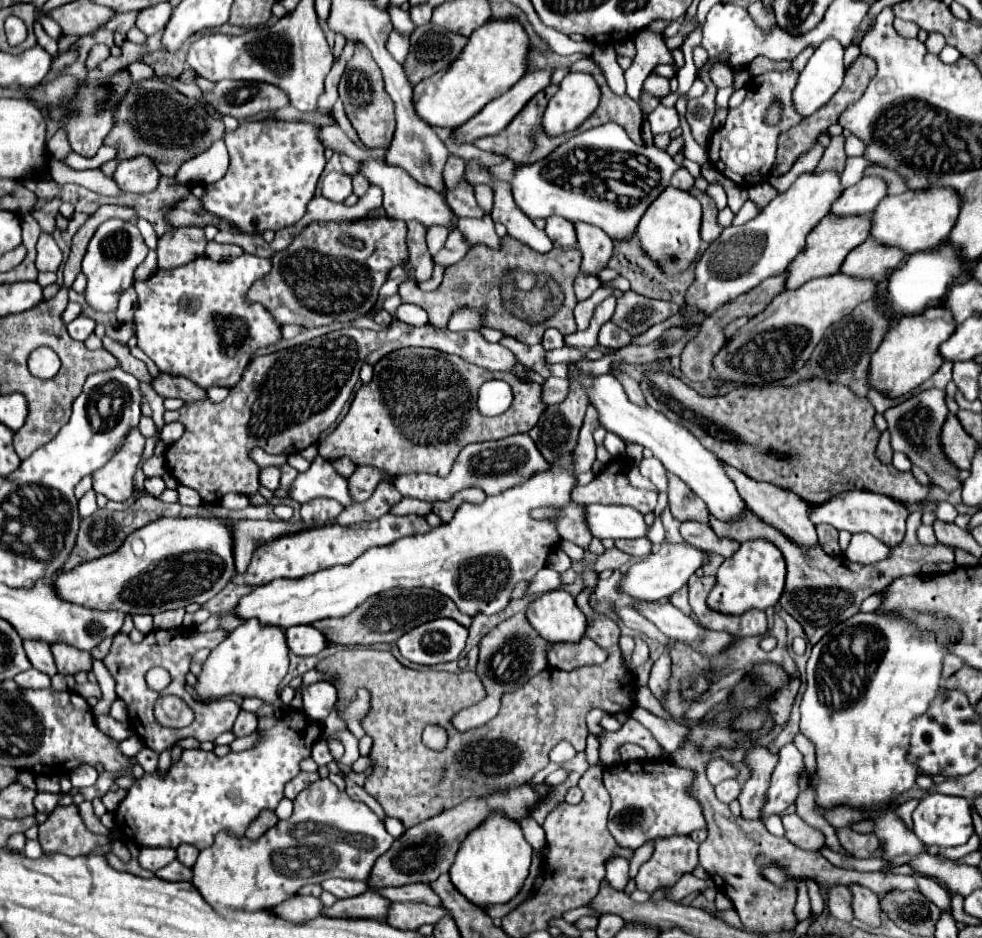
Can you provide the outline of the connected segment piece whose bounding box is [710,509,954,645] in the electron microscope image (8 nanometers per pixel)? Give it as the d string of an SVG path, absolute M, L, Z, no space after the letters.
M744 509L734 523L732 521L720 521L714 515L710 515L710 525L718 535L732 537L738 543L754 539L754 537L762 537L762 539L772 541L782 551L782 555L786 559L788 575L786 575L786 587L784 587L778 603L782 605L784 611L788 611L802 625L808 641L814 645L834 625L856 615L866 597L884 591L894 579L904 577L904 575L918 575L922 565L926 565L926 563L940 563L940 561L952 563L954 561L954 547L942 545L942 543L922 545L918 541L916 529L920 525L920 519L922 519L922 511L908 515L908 529L906 529L906 537L904 537L902 545L894 547L894 557L890 557L890 561L878 561L878 565L858 565L858 563L852 563L852 561L844 563L842 555L830 557L822 551L820 545L814 545L810 549L800 547L798 543L788 539L784 533L780 533L772 525L766 525L752 509Z

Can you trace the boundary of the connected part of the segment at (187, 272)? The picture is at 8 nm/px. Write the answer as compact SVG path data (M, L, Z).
M244 253L232 261L222 261L222 263L216 263L208 257L198 257L194 261L190 261L188 265L182 265L174 271L156 271L148 281L140 281L140 283L134 283L136 287L136 293L138 293L138 309L136 309L136 337L138 337L138 347L156 363L156 367L164 373L172 373L172 375L182 375L190 381L194 381L196 385L200 385L202 389L208 389L212 385L218 385L218 387L232 387L240 381L240 373L242 373L242 367L244 367L244 361L248 361L256 349L260 347L266 347L266 345L272 345L280 339L280 327L274 325L274 319L270 317L270 313L266 313L266 309L262 309L260 305L248 305L244 301L244 295L246 295L246 289L256 281L256 279L262 279L266 273L270 271L270 259L262 259L262 257L256 257L256 255L250 255L250 253Z

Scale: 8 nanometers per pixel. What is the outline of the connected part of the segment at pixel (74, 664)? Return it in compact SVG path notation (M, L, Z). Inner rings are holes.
M56 641L50 645L58 673L68 673L74 675L78 671L90 671L92 669L92 657L88 651L80 651L72 645L66 645L62 641Z

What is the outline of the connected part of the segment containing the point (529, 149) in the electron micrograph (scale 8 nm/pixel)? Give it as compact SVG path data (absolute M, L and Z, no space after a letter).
M550 85L548 89L544 89L544 93L538 93L512 121L506 129L502 129L502 133L496 133L496 135L488 135L488 137L480 137L474 141L474 145L482 151L490 151L490 153L502 153L506 155L508 159L512 159L516 165L532 165L544 157L548 157L556 147L560 147L568 137L568 135L558 135L558 137L552 137L548 133L544 133L542 129L542 115L544 115L544 109L546 109L546 103L550 101L550 97L554 95L554 85Z

